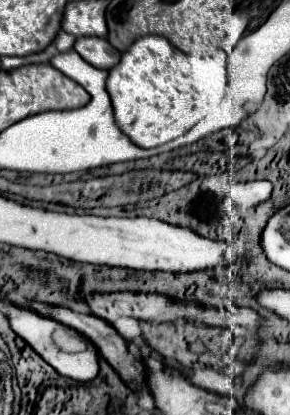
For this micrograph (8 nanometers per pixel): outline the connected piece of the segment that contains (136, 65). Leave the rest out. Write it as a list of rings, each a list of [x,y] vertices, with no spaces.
[[[145,35],[123,53],[119,65],[109,71],[107,93],[119,129],[143,149],[181,137],[203,117],[197,105],[197,91],[191,85],[187,55],[161,35]]]

